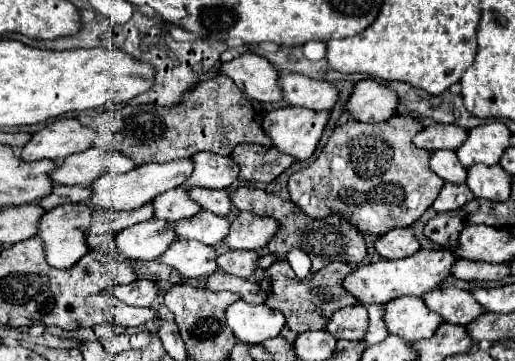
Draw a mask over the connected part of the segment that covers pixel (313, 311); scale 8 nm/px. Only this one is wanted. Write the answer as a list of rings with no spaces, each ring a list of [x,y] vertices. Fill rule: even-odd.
[[[280,261],[272,263],[266,269],[266,277],[270,279],[272,291],[268,293],[268,299],[264,301],[264,305],[284,313],[286,325],[294,335],[310,331],[310,329],[324,329],[328,317],[336,309],[342,309],[342,307],[348,307],[348,305],[356,305],[356,299],[342,289],[342,279],[352,269],[354,269],[352,265],[336,261],[336,263],[326,265],[320,271],[312,273],[308,279],[300,279],[300,277],[296,277],[296,273],[292,271],[292,267],[288,263],[280,263]]]

